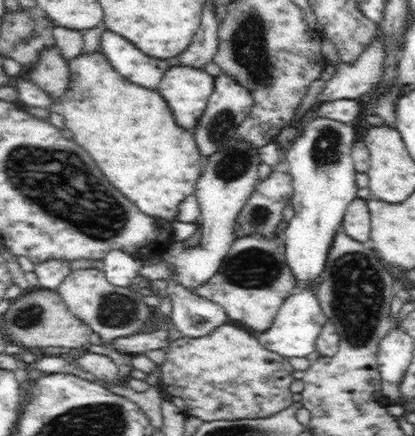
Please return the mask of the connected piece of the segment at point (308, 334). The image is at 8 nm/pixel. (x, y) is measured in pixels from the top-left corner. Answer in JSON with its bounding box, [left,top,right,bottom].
[256,289,328,359]

